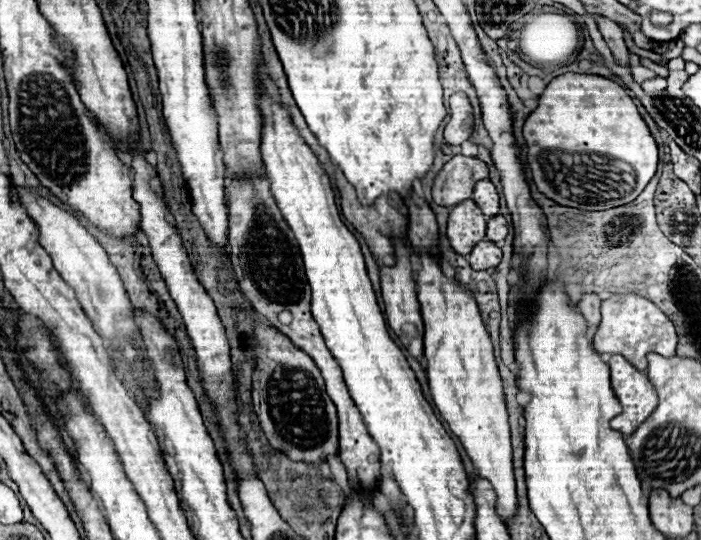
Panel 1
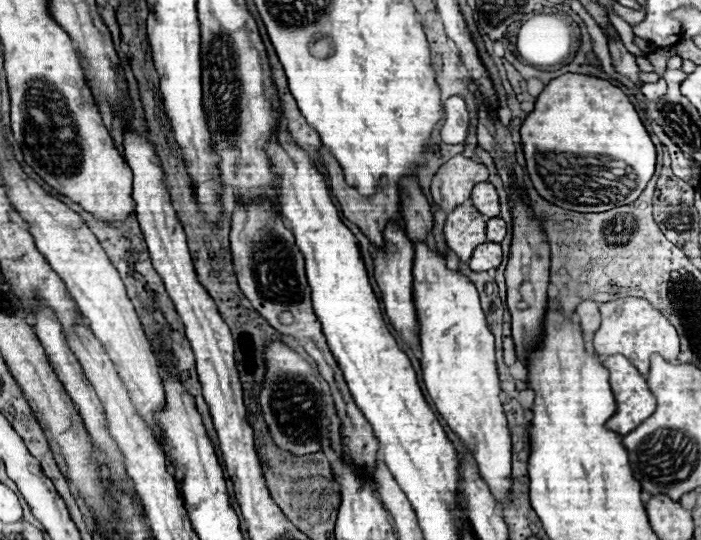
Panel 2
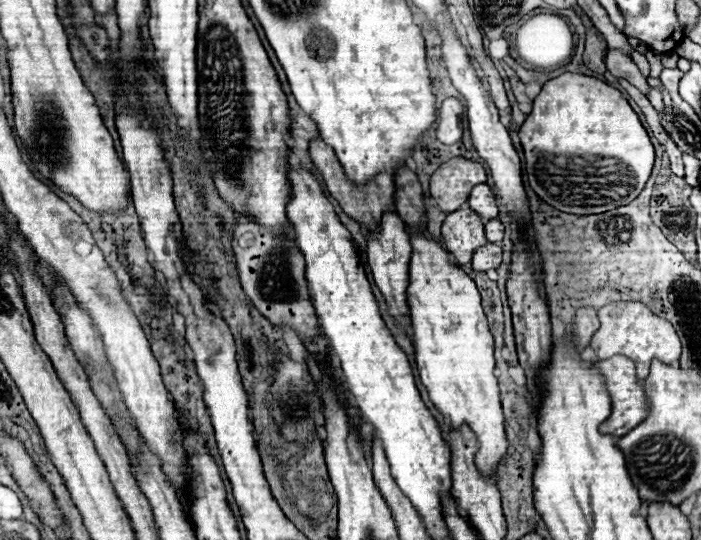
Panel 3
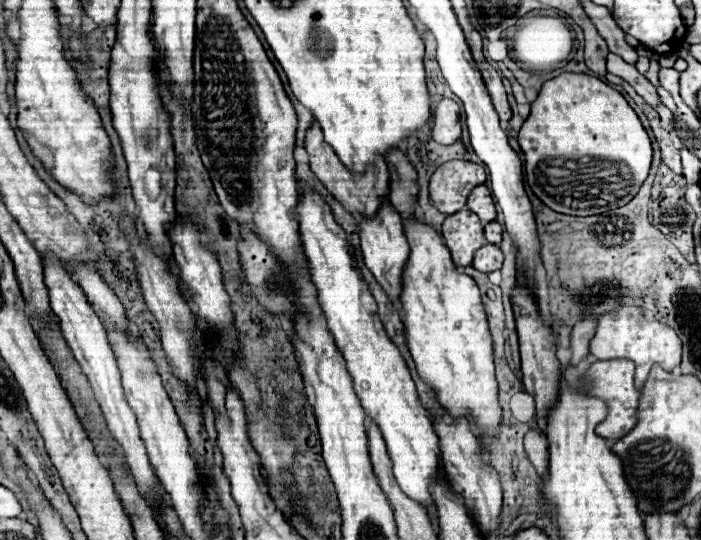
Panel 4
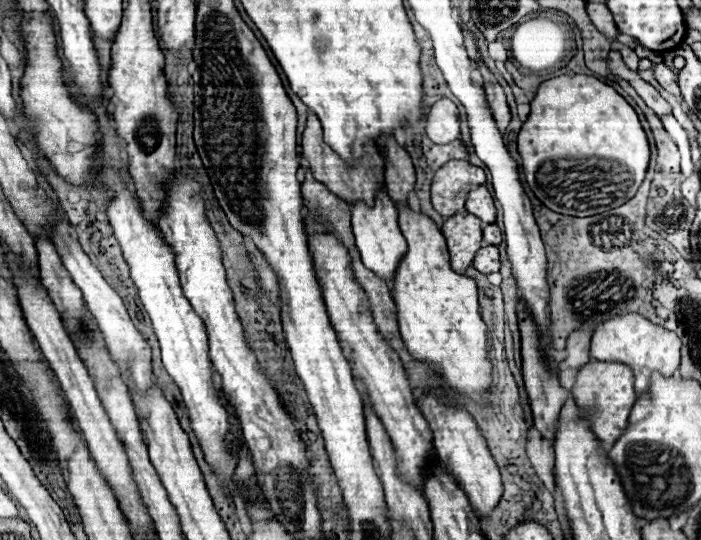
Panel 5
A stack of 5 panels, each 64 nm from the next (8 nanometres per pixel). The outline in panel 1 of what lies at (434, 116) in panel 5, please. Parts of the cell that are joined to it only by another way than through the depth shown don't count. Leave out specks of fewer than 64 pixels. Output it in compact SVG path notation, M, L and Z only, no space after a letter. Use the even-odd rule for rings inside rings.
M464 92L452 94L448 100L448 110L450 110L450 122L444 128L444 140L448 144L462 144L470 138L472 128L474 128L474 118L472 118L472 106L466 98Z

